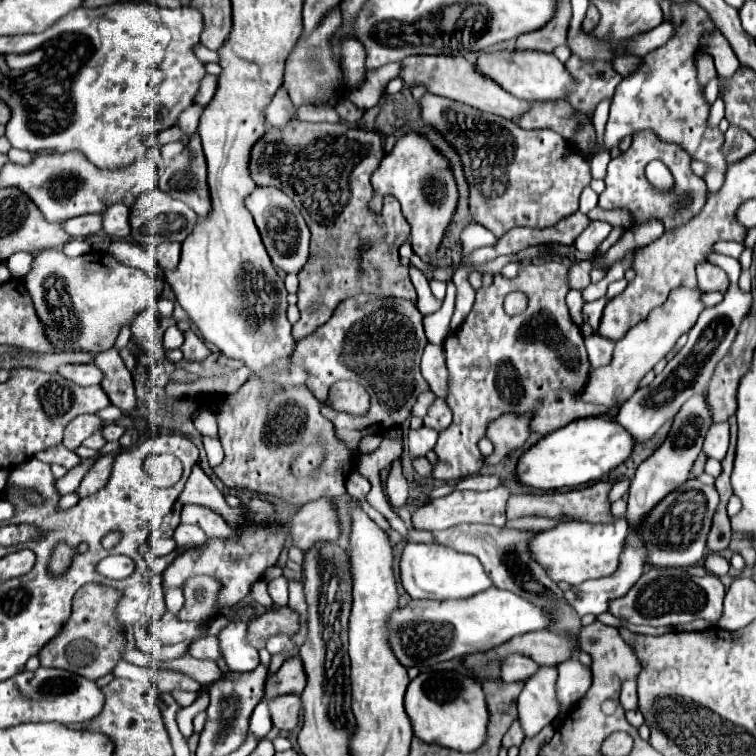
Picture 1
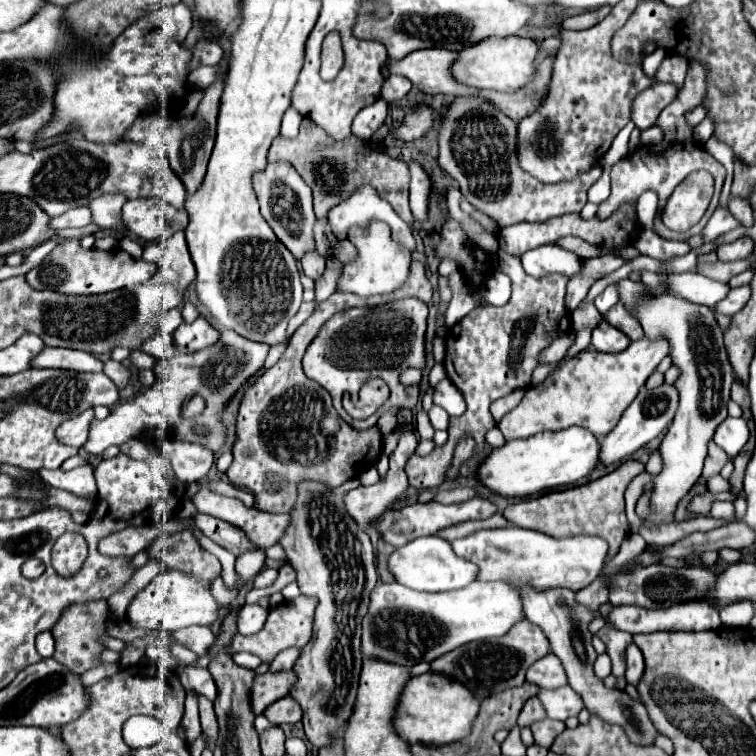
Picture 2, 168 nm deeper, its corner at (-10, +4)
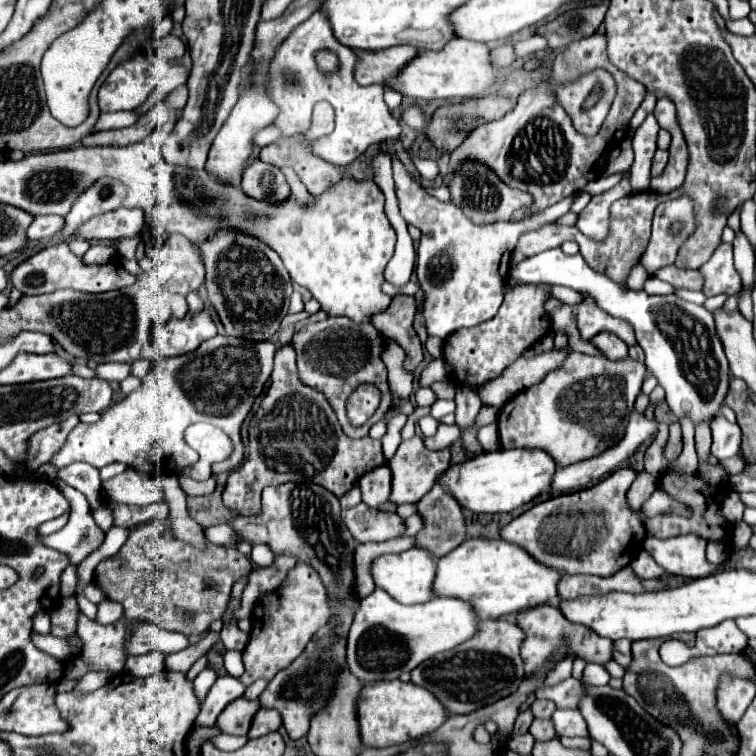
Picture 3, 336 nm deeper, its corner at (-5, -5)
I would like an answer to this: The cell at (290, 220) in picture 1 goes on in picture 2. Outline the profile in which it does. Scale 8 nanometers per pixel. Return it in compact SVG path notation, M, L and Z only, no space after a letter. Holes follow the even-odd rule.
M268 163L262 173L256 173L254 191L260 203L262 217L272 227L276 237L286 245L286 249L300 261L308 251L314 249L314 211L312 211L312 189L304 185L302 177L288 163Z

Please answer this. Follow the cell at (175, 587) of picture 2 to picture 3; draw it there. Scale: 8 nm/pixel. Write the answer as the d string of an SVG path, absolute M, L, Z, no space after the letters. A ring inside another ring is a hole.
M79 612L77 634L85 642L81 658L89 666L89 670L117 674L125 668L127 660L125 640L129 634L129 626L125 620L103 626L95 620L89 620L83 612Z

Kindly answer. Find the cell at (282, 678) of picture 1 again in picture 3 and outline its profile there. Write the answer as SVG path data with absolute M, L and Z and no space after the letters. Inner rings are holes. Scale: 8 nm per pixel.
M237 698L219 714L219 718L215 722L215 728L223 734L245 736L249 732L251 720L253 720L257 710L259 710L257 700L247 702L245 698Z

